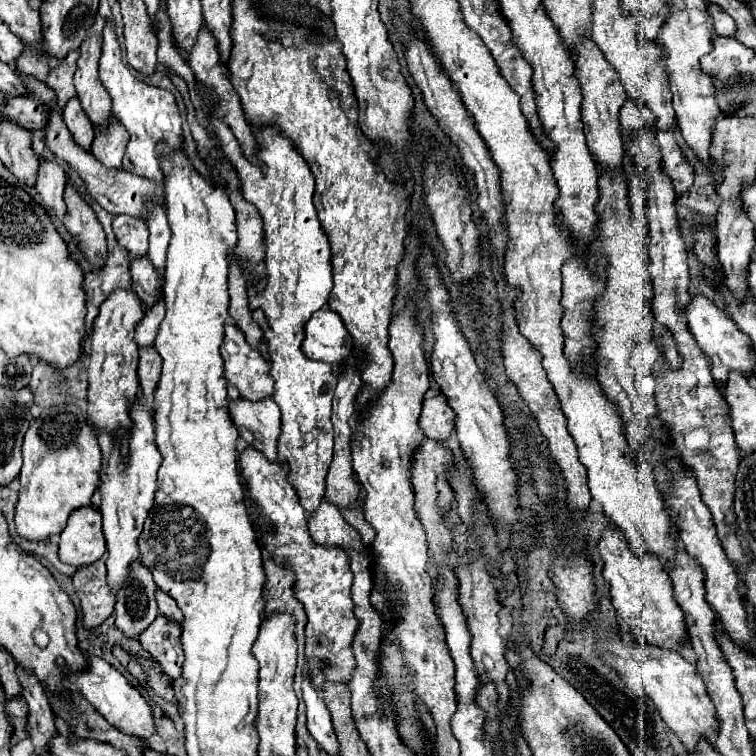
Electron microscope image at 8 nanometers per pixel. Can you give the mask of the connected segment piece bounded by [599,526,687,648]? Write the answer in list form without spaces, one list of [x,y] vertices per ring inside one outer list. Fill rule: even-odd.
[[[617,526],[603,530],[599,540],[599,554],[605,560],[603,576],[611,584],[611,602],[617,614],[625,620],[631,636],[661,648],[675,648],[687,636],[687,628],[683,612],[673,600],[671,580],[661,560],[657,560],[657,556],[651,552],[637,556]]]

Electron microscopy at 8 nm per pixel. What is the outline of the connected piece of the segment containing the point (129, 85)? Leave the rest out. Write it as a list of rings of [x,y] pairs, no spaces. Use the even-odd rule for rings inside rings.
[[[107,20],[107,26],[103,30],[103,56],[99,60],[99,78],[113,98],[113,118],[129,132],[123,168],[133,174],[151,178],[151,180],[161,180],[163,172],[159,168],[155,144],[159,140],[165,140],[167,148],[181,146],[181,140],[183,140],[181,138],[181,116],[179,116],[175,98],[169,90],[161,90],[143,80],[137,80],[131,74],[131,70],[123,64],[113,20]]]

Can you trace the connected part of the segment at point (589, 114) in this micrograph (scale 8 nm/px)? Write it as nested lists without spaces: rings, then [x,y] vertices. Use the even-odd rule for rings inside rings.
[[[585,40],[579,46],[579,60],[577,60],[577,80],[581,80],[581,92],[585,96],[585,136],[589,152],[593,160],[607,172],[613,174],[623,160],[623,142],[621,142],[621,124],[619,124],[619,110],[625,102],[625,88],[615,72],[615,68],[603,58],[603,52],[597,48],[595,42]]]

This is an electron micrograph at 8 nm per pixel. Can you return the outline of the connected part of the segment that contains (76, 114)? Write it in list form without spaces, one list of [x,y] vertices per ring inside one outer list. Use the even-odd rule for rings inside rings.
[[[73,96],[67,100],[65,108],[63,108],[63,120],[69,128],[69,132],[73,134],[73,138],[89,150],[93,138],[95,138],[95,132],[93,132],[93,126],[89,126],[89,120],[85,120],[85,114],[81,114],[81,104],[79,104],[79,98]]]

